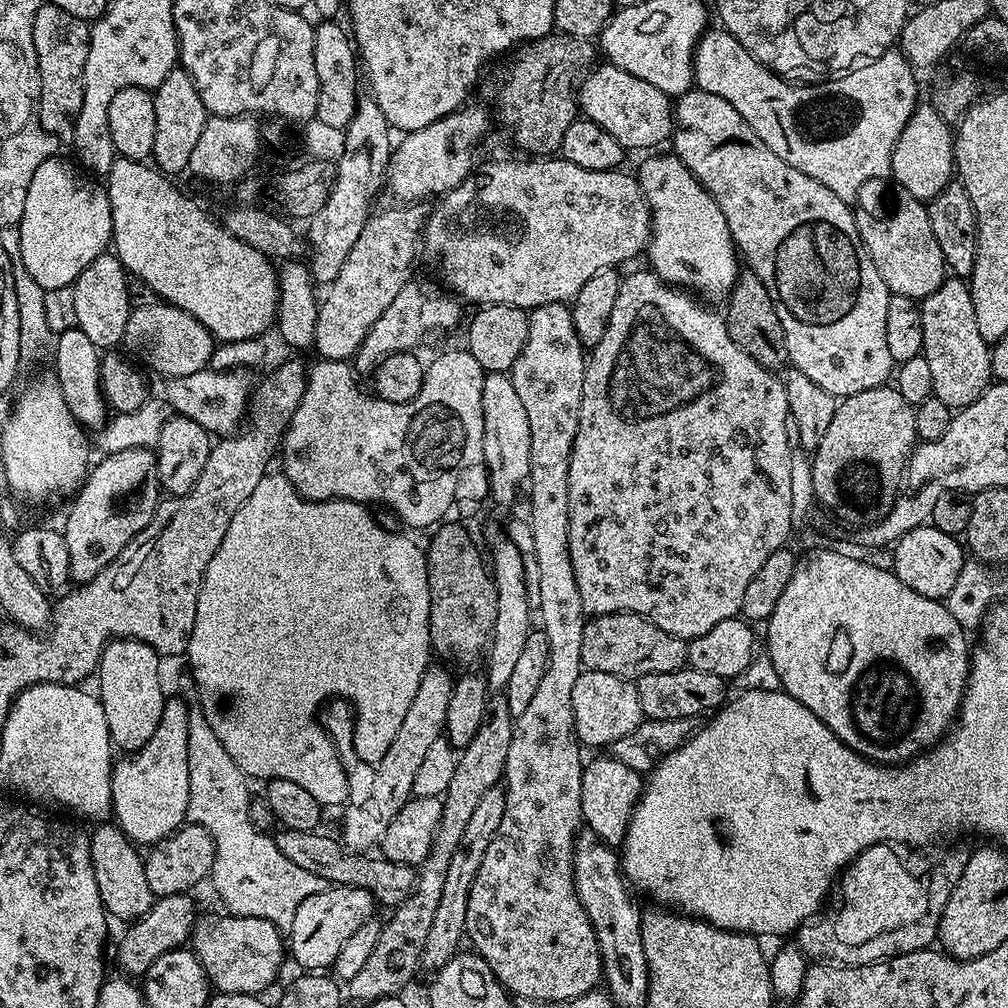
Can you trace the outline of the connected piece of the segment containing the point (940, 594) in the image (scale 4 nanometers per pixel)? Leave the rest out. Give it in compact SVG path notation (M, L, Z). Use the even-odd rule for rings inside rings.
M931 526L910 530L901 540L896 541L891 552L890 568L896 577L906 582L910 590L918 590L918 594L938 601L943 601L950 594L966 559L965 549L957 537L942 534L942 530Z

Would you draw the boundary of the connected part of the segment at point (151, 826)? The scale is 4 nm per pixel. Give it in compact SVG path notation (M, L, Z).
M165 699L158 730L154 730L150 742L120 759L112 766L115 823L137 845L151 846L165 840L185 823L188 815L188 704Z

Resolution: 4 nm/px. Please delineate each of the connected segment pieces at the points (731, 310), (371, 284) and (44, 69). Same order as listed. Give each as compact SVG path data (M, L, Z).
M744 270L739 273L736 285L732 287L730 295L727 297L728 312L726 319L730 338L754 358L763 368L780 370L783 364L789 363L788 351L786 350L786 330L782 330L782 321L778 318L778 310L770 298L770 290L751 270Z
M420 206L384 208L369 215L358 242L346 254L342 270L327 285L328 297L319 301L316 309L314 352L325 360L351 361L362 346L366 334L382 318L386 306L398 298L398 290L410 283L416 247L421 247L426 212Z
M51 2L41 3L34 14L34 50L36 51L36 72L40 75L40 125L57 138L71 137L78 110L82 110L84 71L88 53L90 28L85 21L59 9Z

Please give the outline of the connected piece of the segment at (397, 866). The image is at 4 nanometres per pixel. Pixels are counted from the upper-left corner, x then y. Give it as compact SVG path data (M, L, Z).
M289 828L279 829L279 833L275 833L274 839L276 845L282 851L290 862L301 867L302 870L307 870L310 874L315 874L318 878L322 878L326 884L339 887L350 887L365 889L370 892L373 899L380 905L386 905L386 908L393 908L408 899L409 894L416 886L417 869L411 864L396 863L393 860L387 860L383 856L370 858L371 855L365 853L353 853L344 848L343 843L330 836L322 834L323 832L315 831L308 832L302 830L290 830Z

